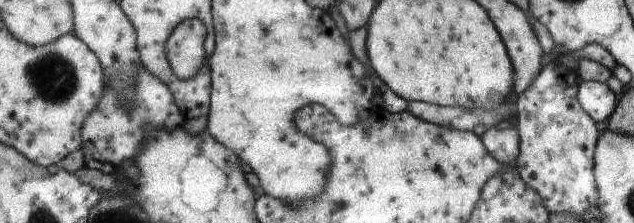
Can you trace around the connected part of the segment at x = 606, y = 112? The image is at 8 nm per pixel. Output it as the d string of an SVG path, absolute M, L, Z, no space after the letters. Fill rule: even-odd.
M581 81L577 100L582 109L596 122L606 121L616 107L617 94L607 84L597 81Z

